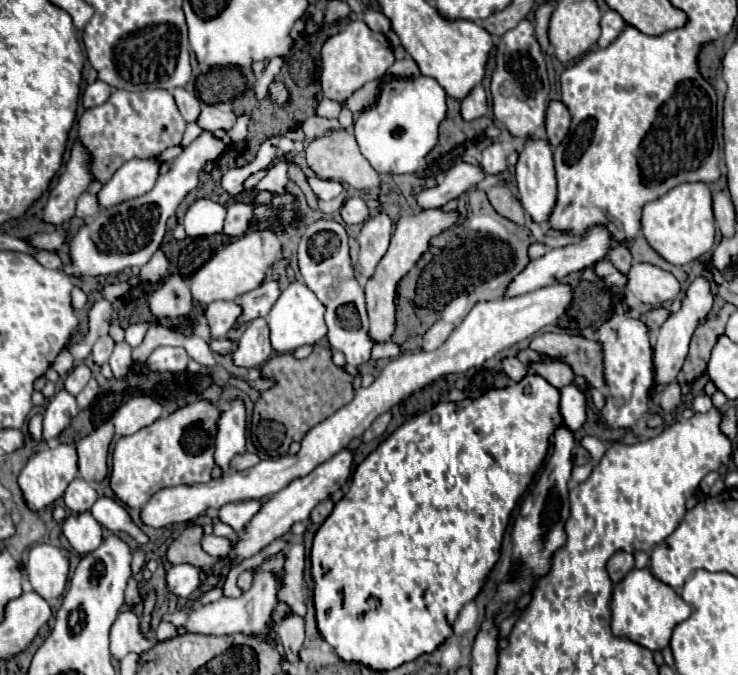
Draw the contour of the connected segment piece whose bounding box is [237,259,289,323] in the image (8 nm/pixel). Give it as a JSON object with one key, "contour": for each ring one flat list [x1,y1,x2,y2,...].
{"contour":[[285,259,279,261,275,265,277,271,271,269,269,275,267,275,267,279,261,283,261,287,257,287,255,291,249,291,247,295,243,295,243,297,237,299,237,303,243,307,243,315,239,317,239,323,247,323,247,321,255,319,255,317,265,317,271,311,273,303,277,301,277,297,281,293,281,289,279,289,279,277,281,277,281,273,285,273,283,269,287,265,289,263]]}

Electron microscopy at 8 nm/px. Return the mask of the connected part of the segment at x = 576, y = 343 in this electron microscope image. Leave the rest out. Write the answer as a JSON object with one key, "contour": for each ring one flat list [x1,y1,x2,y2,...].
{"contour":[[543,333,531,339,529,349,537,351,539,355,549,355,553,359,569,363,575,375,583,375,595,389,607,393,601,341,567,333]]}

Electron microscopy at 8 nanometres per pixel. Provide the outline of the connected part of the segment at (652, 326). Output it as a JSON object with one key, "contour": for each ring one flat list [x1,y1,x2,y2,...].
{"contour":[[655,307,655,309,651,309,651,311,647,311,647,313,641,315,641,319,649,327,649,331,659,329,667,317,669,317,669,311,665,307]]}

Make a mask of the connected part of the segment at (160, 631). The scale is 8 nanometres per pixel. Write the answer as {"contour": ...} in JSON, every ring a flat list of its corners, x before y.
{"contour":[[161,621,156,629,156,637,159,641,165,641,177,635,177,628,168,622]]}

